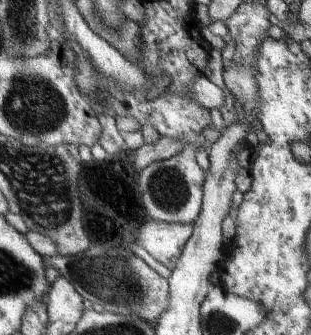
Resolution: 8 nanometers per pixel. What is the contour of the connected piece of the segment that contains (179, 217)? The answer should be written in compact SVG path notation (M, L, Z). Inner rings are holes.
M181 151L169 159L152 163L139 173L138 186L142 195L141 207L145 210L147 219L151 218L153 222L193 225L201 209L203 185L205 185L205 170L201 169L191 152Z

